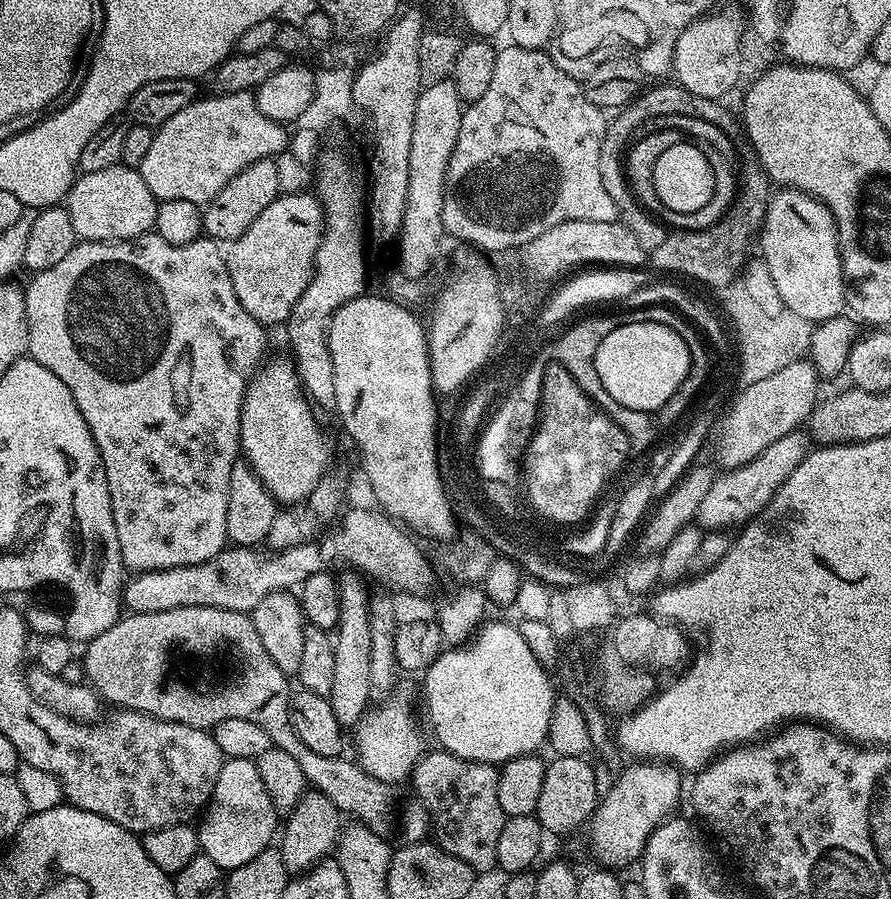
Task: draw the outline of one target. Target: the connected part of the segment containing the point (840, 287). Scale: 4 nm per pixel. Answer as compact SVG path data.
M797 188L773 191L759 240L764 251L762 263L770 268L785 309L811 322L829 320L845 311L846 281L840 264L836 223L823 202Z

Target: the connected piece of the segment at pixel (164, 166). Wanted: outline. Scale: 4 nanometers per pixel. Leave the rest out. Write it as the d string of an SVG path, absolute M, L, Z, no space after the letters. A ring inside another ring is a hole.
M235 92L234 94L208 94L208 97L197 98L190 106L178 110L170 122L155 129L150 151L146 158L142 158L139 174L150 186L150 194L154 194L157 201L182 198L182 202L194 202L206 205L246 166L259 160L271 160L283 153L289 147L290 132L285 125L274 122L258 110L258 102L252 92Z

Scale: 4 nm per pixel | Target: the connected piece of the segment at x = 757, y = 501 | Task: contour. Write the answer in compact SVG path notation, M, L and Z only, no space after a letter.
M797 430L766 446L766 450L758 454L758 458L737 468L721 471L710 486L710 491L706 493L706 498L702 498L702 506L698 506L695 523L704 530L728 530L733 527L731 524L747 524L772 501L786 478L790 478L790 474L794 474L794 470L798 470L798 466L808 457L809 451L809 433Z

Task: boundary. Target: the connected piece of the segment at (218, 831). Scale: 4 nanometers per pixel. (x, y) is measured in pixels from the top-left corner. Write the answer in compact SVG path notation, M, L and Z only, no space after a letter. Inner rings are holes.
M225 759L218 774L218 782L214 782L212 796L198 820L200 851L214 862L218 862L218 866L225 870L246 866L250 858L258 858L258 854L262 854L262 850L273 843L278 832L276 819L278 819L277 810L270 802L270 794L266 794L266 786L262 786L262 774L258 774L256 761Z

